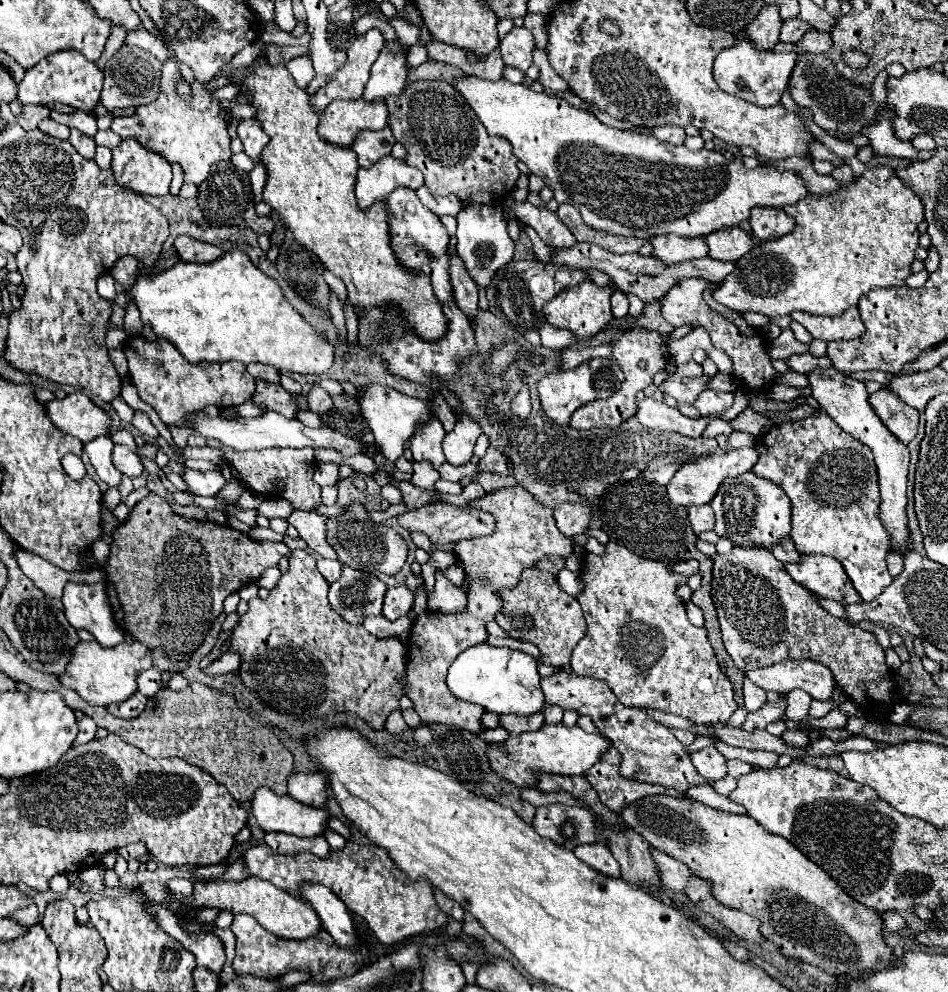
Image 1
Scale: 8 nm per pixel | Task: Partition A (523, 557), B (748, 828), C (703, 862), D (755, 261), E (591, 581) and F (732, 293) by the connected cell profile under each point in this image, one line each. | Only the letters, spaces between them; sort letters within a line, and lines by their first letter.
A
B C
D F
E

